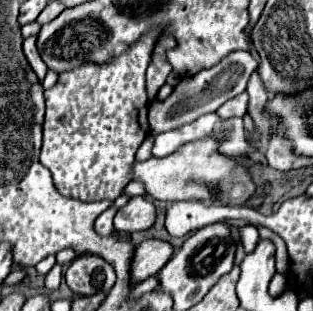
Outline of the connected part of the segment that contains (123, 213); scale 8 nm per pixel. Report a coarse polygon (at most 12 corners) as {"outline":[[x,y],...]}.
{"outline":[[136,195],[114,217],[114,227],[134,233],[152,227],[154,205]]}

